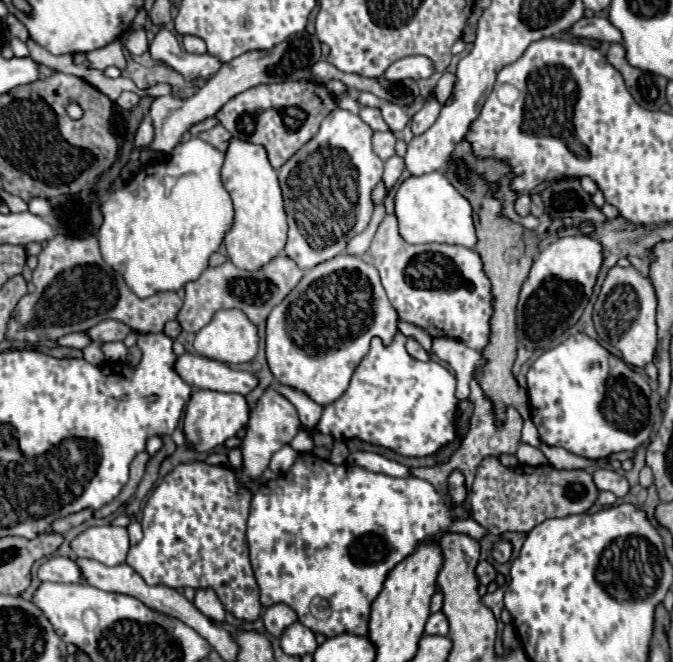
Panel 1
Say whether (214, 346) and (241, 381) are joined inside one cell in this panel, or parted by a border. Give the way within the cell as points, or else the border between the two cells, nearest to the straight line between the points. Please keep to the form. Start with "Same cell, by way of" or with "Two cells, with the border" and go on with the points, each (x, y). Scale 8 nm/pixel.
Two cells, with the border (193, 351), (206, 358), (213, 358), (231, 366), (242, 367)

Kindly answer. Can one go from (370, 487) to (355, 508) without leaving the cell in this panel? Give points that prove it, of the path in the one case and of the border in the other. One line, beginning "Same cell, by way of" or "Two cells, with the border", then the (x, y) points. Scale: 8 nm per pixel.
Same cell, by way of (370, 500)

